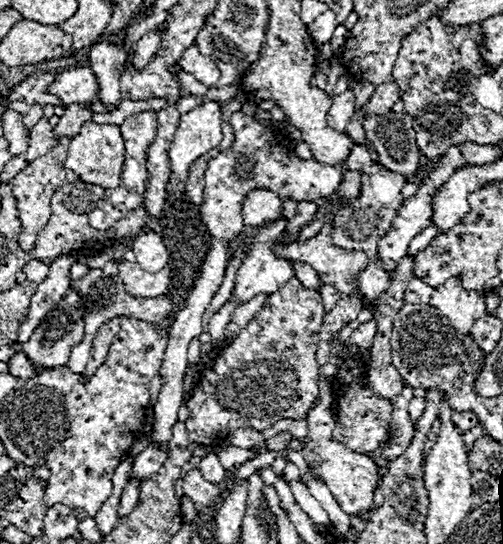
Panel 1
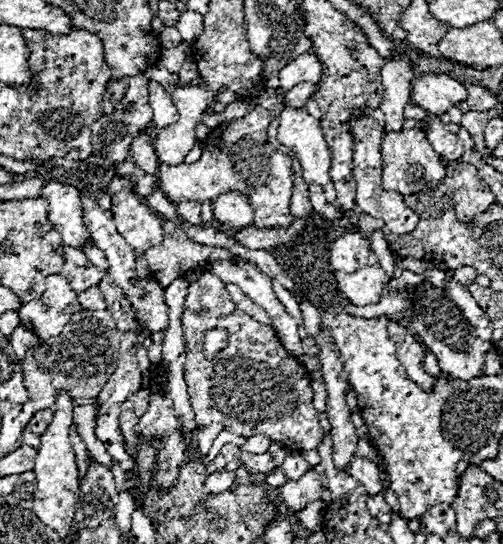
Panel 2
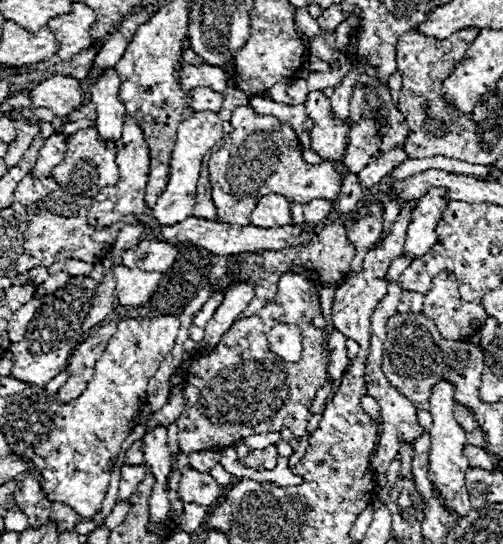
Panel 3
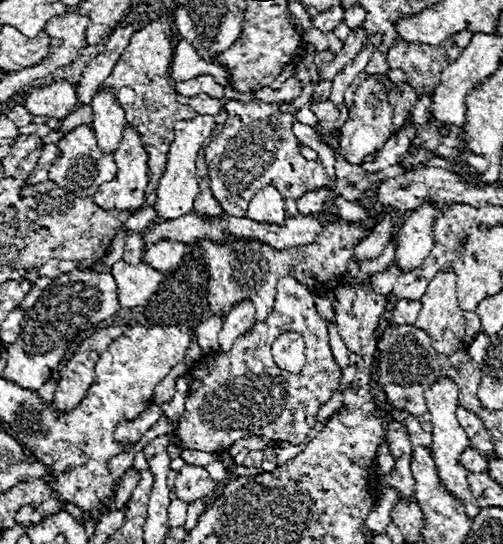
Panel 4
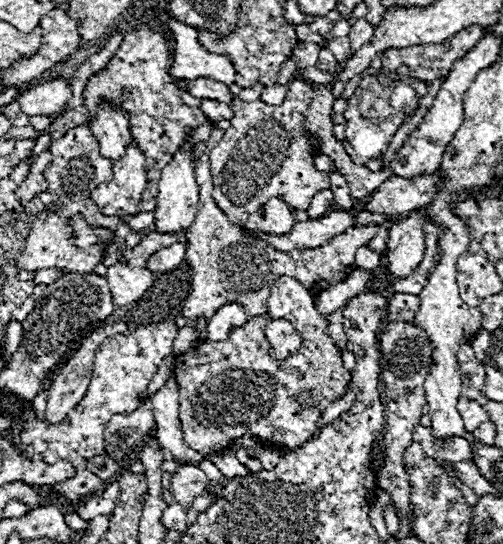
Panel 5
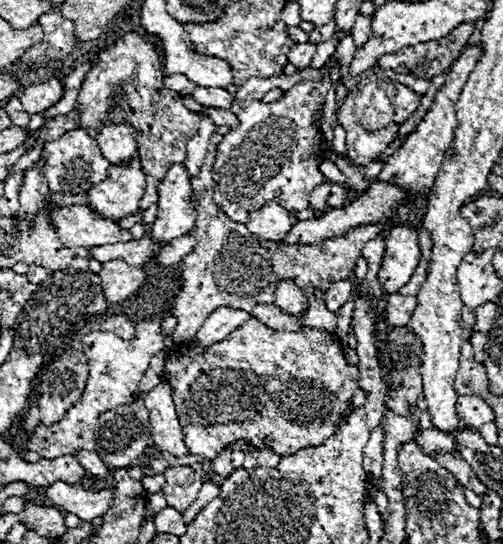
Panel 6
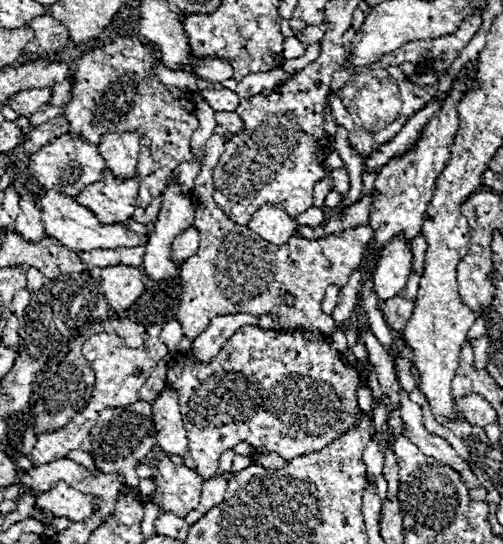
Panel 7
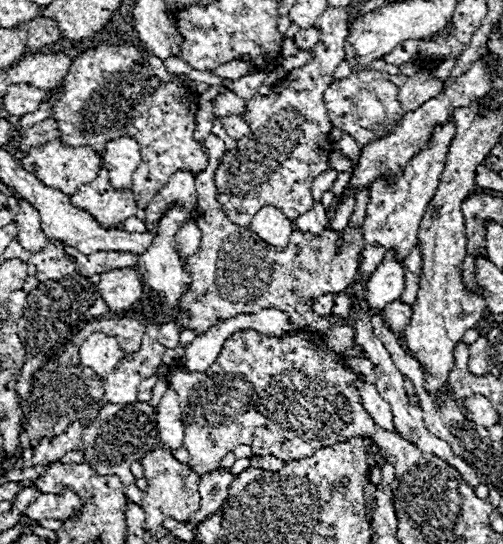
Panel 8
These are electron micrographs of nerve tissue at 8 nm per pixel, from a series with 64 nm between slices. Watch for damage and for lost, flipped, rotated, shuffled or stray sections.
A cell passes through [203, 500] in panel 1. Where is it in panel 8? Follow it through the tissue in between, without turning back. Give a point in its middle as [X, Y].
[173, 489]

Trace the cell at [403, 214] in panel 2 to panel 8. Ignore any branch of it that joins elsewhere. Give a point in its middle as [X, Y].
[110, 207]

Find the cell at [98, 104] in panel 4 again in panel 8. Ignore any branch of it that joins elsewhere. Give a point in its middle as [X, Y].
[122, 156]

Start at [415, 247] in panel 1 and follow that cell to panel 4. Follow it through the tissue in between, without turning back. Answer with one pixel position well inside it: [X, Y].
[383, 284]

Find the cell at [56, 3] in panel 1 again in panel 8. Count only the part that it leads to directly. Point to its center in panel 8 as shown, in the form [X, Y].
[9, 4]

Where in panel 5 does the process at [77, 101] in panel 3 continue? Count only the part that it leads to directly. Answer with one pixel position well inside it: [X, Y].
[46, 100]

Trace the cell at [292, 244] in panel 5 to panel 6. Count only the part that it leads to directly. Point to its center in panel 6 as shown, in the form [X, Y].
[381, 200]

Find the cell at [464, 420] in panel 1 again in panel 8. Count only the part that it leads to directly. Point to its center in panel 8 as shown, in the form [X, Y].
[480, 409]

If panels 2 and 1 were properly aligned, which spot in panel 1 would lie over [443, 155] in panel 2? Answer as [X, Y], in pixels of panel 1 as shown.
[61, 148]

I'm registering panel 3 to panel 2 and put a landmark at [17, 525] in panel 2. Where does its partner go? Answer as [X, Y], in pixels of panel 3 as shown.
[485, 525]

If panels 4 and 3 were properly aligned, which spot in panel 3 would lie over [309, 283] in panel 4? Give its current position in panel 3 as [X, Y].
[310, 279]

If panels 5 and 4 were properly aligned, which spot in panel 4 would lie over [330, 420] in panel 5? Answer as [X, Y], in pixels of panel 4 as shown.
[330, 426]

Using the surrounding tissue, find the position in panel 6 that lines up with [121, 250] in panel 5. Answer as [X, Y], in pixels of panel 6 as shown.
[119, 248]

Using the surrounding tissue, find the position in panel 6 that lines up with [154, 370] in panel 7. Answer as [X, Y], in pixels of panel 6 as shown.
[147, 366]

